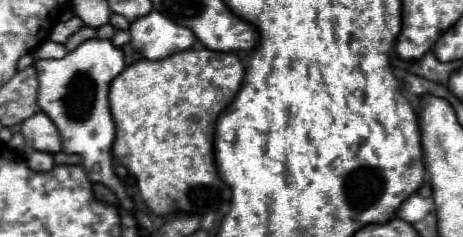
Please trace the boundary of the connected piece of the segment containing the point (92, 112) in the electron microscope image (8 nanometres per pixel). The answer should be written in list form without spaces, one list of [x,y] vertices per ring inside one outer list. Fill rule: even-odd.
[[[86,39],[82,45],[78,45],[74,51],[68,51],[62,59],[38,59],[34,63],[38,73],[38,105],[40,109],[54,121],[54,125],[60,131],[62,137],[62,149],[68,155],[80,155],[82,167],[86,169],[86,175],[92,183],[106,185],[118,199],[126,199],[126,187],[124,183],[114,175],[112,169],[112,141],[114,141],[114,121],[108,107],[108,89],[116,75],[120,75],[126,67],[124,63],[124,51],[120,47],[114,47],[110,39]],[[80,75],[80,91],[74,89],[74,83]]]

